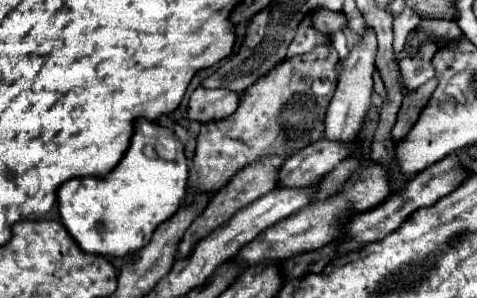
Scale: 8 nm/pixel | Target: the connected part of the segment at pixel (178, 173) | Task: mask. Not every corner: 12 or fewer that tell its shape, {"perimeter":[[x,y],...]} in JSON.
{"perimeter":[[136,120],[102,178],[60,186],[84,252],[138,252],[174,216],[188,159],[169,128]]}

